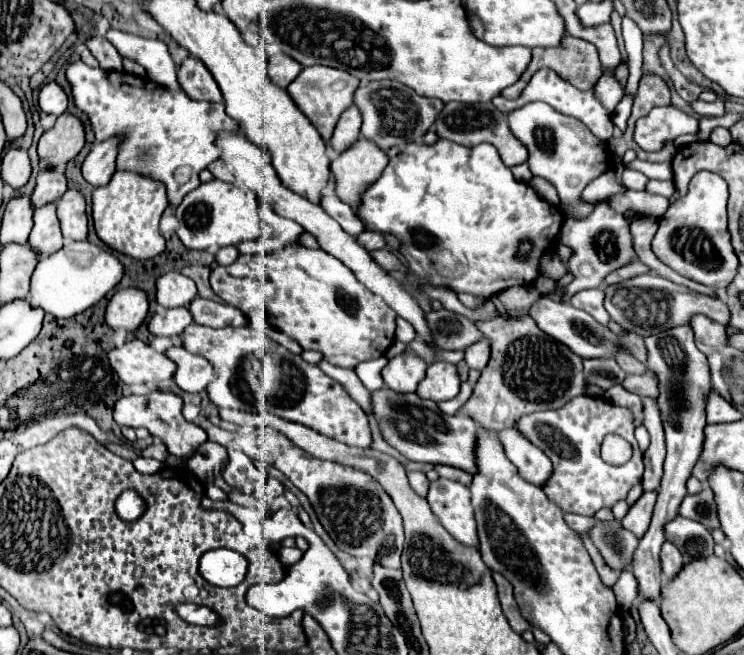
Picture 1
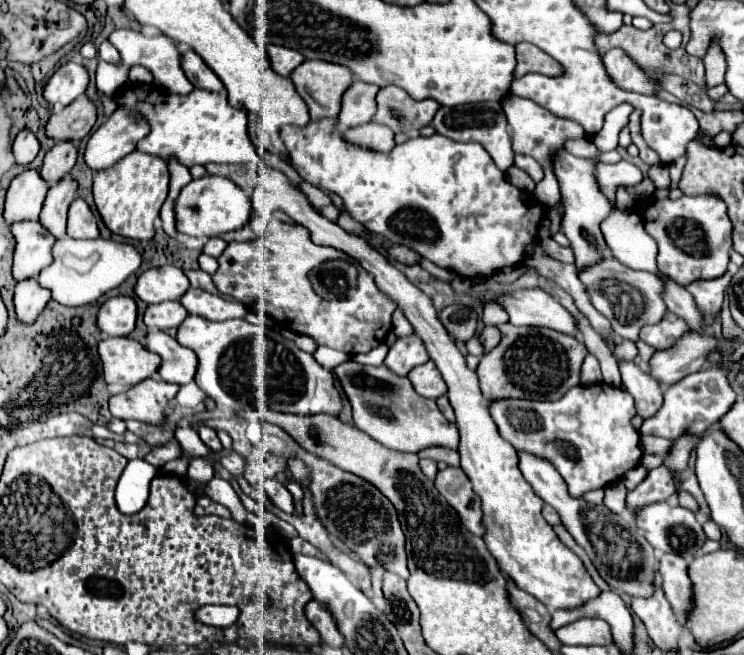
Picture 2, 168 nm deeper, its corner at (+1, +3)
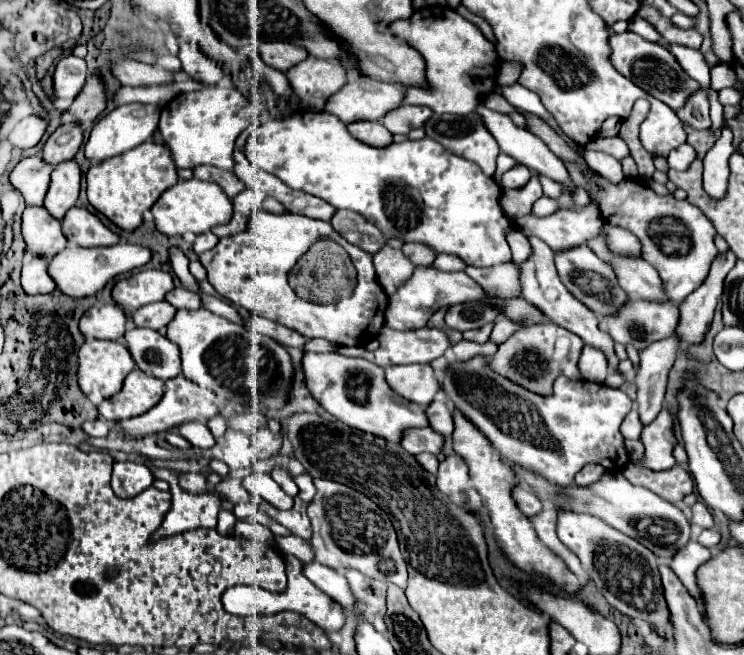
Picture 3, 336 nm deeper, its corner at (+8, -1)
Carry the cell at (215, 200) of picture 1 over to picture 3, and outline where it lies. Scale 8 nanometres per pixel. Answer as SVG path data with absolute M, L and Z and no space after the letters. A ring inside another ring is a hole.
M180 180L172 188L164 190L162 198L156 200L152 206L152 216L156 222L156 228L166 234L166 236L182 236L186 232L194 234L204 234L210 232L216 224L224 224L232 216L232 202L230 198L222 192L220 186L214 182L204 182L204 180Z

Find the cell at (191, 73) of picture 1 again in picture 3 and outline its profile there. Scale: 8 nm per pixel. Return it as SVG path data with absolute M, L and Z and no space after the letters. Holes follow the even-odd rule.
M190 42L180 44L178 58L182 62L182 70L198 82L214 86L224 76L222 64L212 60L210 56L204 56L204 52L196 44L190 44Z

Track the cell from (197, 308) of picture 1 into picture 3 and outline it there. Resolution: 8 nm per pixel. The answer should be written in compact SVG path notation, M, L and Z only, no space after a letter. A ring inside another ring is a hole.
M174 288L166 294L166 300L174 306L174 308L188 308L188 310L198 310L202 308L200 296L186 290L186 288Z

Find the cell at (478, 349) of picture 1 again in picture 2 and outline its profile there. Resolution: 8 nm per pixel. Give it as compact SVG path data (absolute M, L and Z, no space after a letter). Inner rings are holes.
M485 326L483 332L479 334L479 342L483 344L485 352L491 352L499 344L499 338L501 338L501 334L499 334L499 330L495 330L495 326Z

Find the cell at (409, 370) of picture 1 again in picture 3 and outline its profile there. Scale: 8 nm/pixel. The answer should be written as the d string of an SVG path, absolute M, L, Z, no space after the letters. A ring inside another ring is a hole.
M384 326L378 334L378 342L380 342L380 346L374 352L368 352L366 348L340 348L338 352L346 354L346 356L362 356L362 358L372 360L374 364L386 368L392 364L428 364L434 358L440 358L446 352L446 348L450 348L450 338L440 328L420 328L420 330L412 330L412 332L398 332L398 330Z

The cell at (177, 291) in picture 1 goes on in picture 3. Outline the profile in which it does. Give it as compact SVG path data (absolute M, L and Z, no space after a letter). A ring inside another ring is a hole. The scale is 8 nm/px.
M142 270L138 274L134 274L132 278L120 278L114 288L112 288L112 298L114 302L122 308L122 310L138 310L140 306L144 304L150 304L150 302L158 302L158 300L164 300L166 292L170 292L174 288L174 282L172 282L172 276L164 270Z

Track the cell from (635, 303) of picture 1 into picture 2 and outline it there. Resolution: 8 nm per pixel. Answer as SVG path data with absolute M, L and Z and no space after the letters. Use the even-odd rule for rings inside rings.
M607 258L581 272L579 278L587 286L593 306L611 322L611 328L621 338L635 342L643 326L663 320L663 314L667 312L667 306L663 306L663 280L657 274L631 270L619 260Z

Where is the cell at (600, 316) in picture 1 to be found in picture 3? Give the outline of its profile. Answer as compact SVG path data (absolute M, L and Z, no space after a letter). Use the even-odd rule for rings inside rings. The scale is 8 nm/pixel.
M512 228L508 234L506 234L506 242L512 250L512 258L516 262L524 262L524 258L530 256L530 244L528 244L528 238L518 230L518 228Z

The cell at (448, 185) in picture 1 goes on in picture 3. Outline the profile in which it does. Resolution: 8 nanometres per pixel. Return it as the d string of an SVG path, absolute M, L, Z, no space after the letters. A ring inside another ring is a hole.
M298 110L282 120L268 118L262 122L246 142L246 156L254 166L278 176L292 190L318 196L334 208L360 212L366 220L378 226L388 240L400 238L402 242L422 242L438 254L456 254L470 266L496 266L512 260L510 246L506 242L506 232L512 228L512 222L502 212L500 186L494 178L484 176L480 166L444 150L432 138L418 142L404 140L400 144L372 148L356 140L348 132L346 124L334 114ZM410 174L416 174L416 184L410 180Z

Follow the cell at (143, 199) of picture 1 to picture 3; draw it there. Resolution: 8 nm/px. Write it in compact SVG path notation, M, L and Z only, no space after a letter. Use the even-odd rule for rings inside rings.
M144 142L108 162L92 164L86 172L90 204L124 230L136 230L142 224L142 212L152 208L160 194L178 182L176 164L166 144Z

